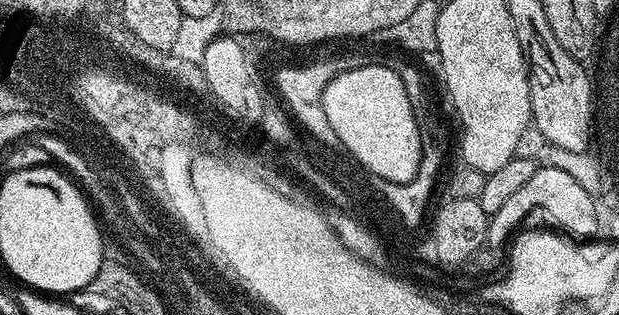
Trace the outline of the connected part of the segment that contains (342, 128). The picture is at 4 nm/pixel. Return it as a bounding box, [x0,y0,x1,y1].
[324,62,421,181]

